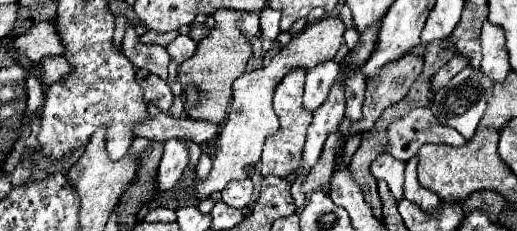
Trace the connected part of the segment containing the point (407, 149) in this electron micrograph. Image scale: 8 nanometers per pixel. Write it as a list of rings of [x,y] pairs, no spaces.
[[[412,108],[406,116],[394,120],[390,130],[386,130],[384,152],[408,162],[426,142],[442,142],[452,146],[466,144],[460,132],[438,124],[430,108]]]

